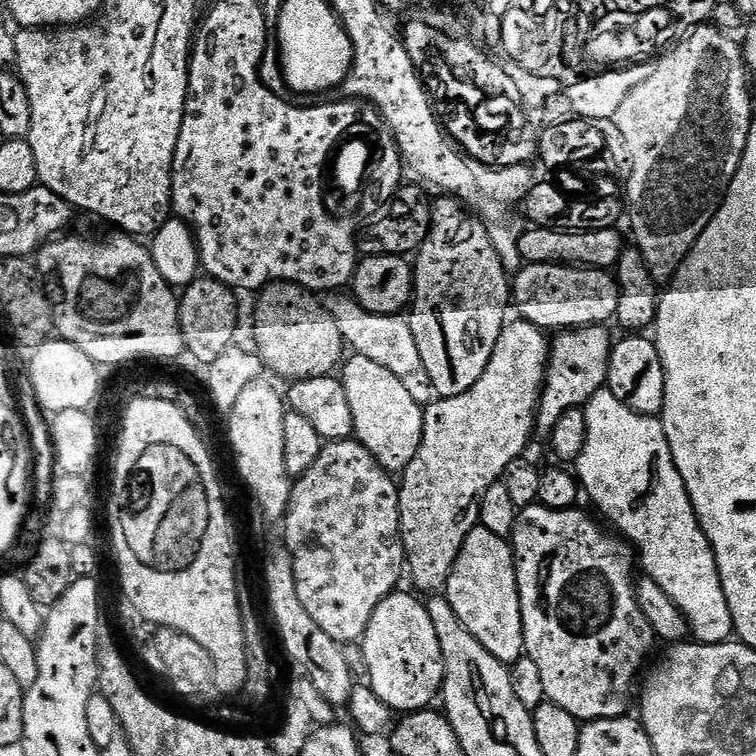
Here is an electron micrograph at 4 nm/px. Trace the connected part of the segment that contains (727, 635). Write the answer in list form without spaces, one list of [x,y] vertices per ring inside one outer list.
[[[607,386],[583,405],[586,446],[574,461],[581,489],[616,523],[615,531],[640,551],[643,571],[675,602],[701,644],[723,644],[734,636],[730,606],[722,590],[710,542],[694,514],[682,474],[674,466],[663,423],[618,402]]]

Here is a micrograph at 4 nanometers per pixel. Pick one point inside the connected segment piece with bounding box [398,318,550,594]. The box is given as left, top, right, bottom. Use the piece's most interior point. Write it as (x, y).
(468, 440)

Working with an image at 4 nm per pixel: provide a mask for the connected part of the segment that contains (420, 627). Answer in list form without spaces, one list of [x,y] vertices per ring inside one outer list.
[[[391,592],[366,626],[364,639],[364,664],[368,667],[367,683],[378,694],[386,707],[396,714],[407,714],[427,709],[432,699],[441,695],[444,686],[444,664],[438,634],[427,612],[423,599],[415,600],[408,592]]]

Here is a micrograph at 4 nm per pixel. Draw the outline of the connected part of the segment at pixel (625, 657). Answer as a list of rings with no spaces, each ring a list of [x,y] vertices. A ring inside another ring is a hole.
[[[535,503],[531,504],[529,508],[522,508],[517,511],[516,521],[514,522],[514,530],[512,531],[512,535],[510,537],[510,543],[512,546],[512,554],[516,558],[516,581],[518,582],[518,594],[520,595],[520,609],[522,610],[522,630],[524,631],[524,650],[527,656],[533,660],[535,664],[538,665],[538,671],[542,673],[542,686],[544,687],[545,697],[551,703],[557,704],[558,706],[562,706],[562,710],[566,710],[574,719],[579,720],[581,722],[587,722],[590,720],[605,720],[606,718],[618,718],[619,716],[627,716],[629,715],[630,709],[628,707],[633,707],[634,704],[634,692],[632,696],[632,683],[636,680],[636,675],[640,672],[640,667],[644,664],[644,659],[648,656],[648,651],[651,650],[652,644],[654,645],[654,637],[652,634],[652,627],[650,626],[650,622],[646,622],[646,618],[642,614],[642,610],[638,604],[638,598],[636,597],[636,585],[634,583],[634,575],[632,576],[632,564],[628,561],[627,552],[630,552],[629,545],[625,543],[623,539],[619,535],[607,532],[606,529],[603,528],[600,524],[595,524],[594,521],[591,520],[590,517],[587,516],[586,513],[580,512],[581,509],[579,507],[567,508],[566,510],[554,510],[553,508],[548,508],[545,504]]]

